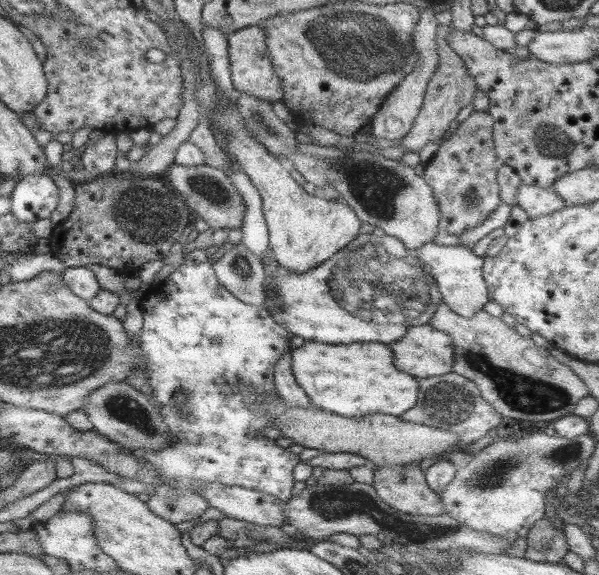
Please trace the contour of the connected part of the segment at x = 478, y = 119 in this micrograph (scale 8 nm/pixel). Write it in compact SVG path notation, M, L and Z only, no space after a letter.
M475 111L445 140L422 174L433 189L440 212L440 232L458 236L481 224L502 202L497 184L500 164L493 140L494 118L487 111Z

